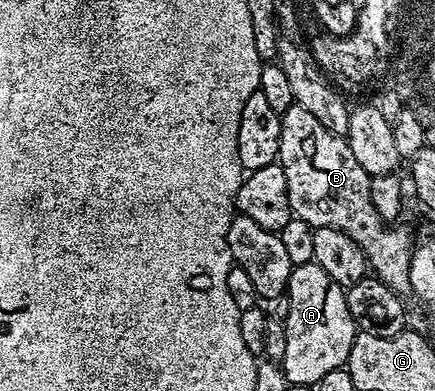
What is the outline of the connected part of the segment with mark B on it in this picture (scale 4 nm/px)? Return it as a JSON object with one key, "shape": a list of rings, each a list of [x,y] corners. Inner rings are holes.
{"shape":[[[293,104],[289,107],[289,111],[285,111],[281,114],[283,122],[281,123],[281,143],[279,144],[279,155],[277,158],[277,164],[282,167],[285,171],[285,187],[287,188],[287,194],[289,195],[289,207],[291,208],[292,214],[294,216],[301,218],[305,223],[309,223],[312,229],[320,229],[321,227],[333,227],[337,231],[345,231],[345,235],[349,235],[349,239],[353,239],[353,243],[357,243],[357,247],[361,247],[361,251],[364,255],[367,256],[368,266],[373,270],[374,276],[378,277],[379,280],[384,281],[387,286],[392,289],[395,293],[400,295],[407,295],[411,293],[411,280],[409,279],[409,267],[411,266],[411,250],[413,248],[413,240],[411,241],[411,233],[407,229],[395,229],[399,227],[392,227],[388,222],[385,222],[381,219],[381,215],[377,211],[377,207],[373,207],[373,199],[371,198],[371,179],[372,174],[367,173],[365,171],[365,167],[361,167],[361,163],[357,163],[357,159],[353,159],[353,151],[349,147],[349,143],[347,142],[346,137],[339,137],[333,131],[325,131],[325,127],[321,127],[321,123],[317,123],[317,118],[314,115],[309,115],[309,111],[305,111],[305,107],[301,107],[300,105]]]}

